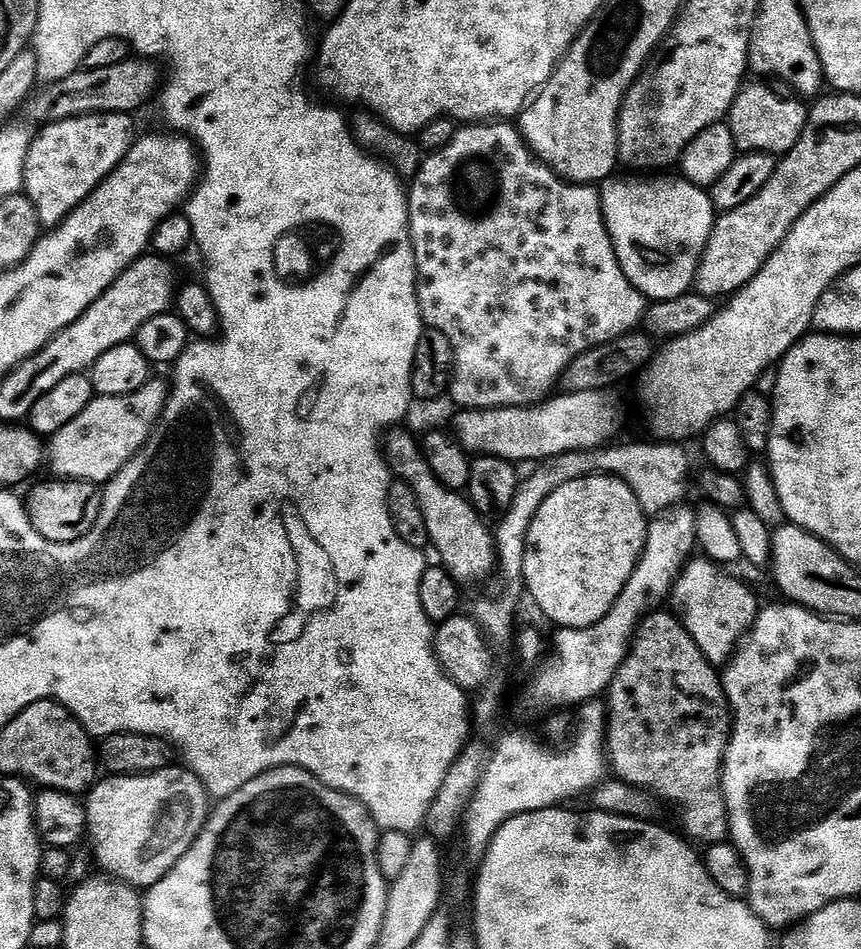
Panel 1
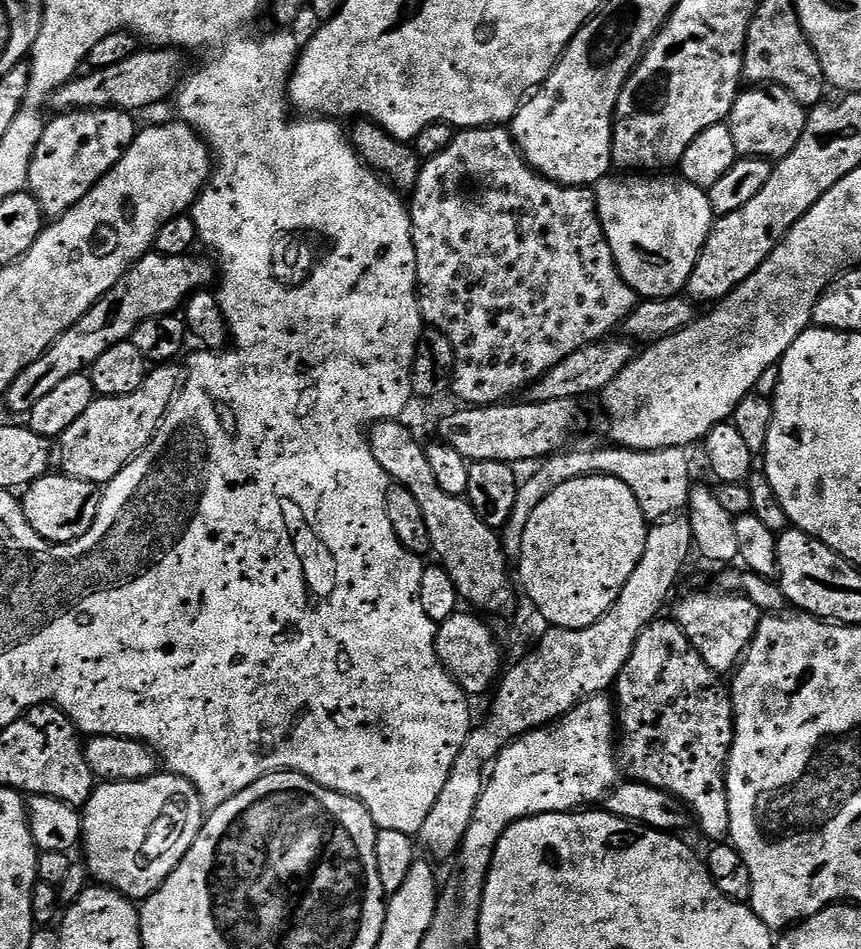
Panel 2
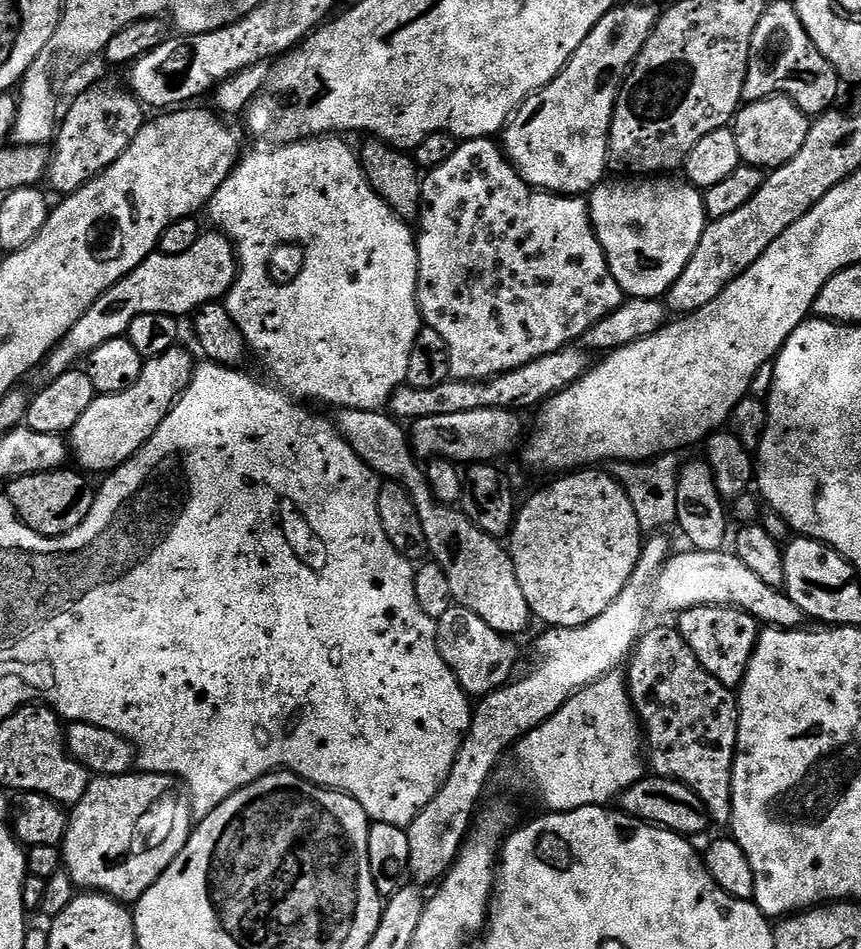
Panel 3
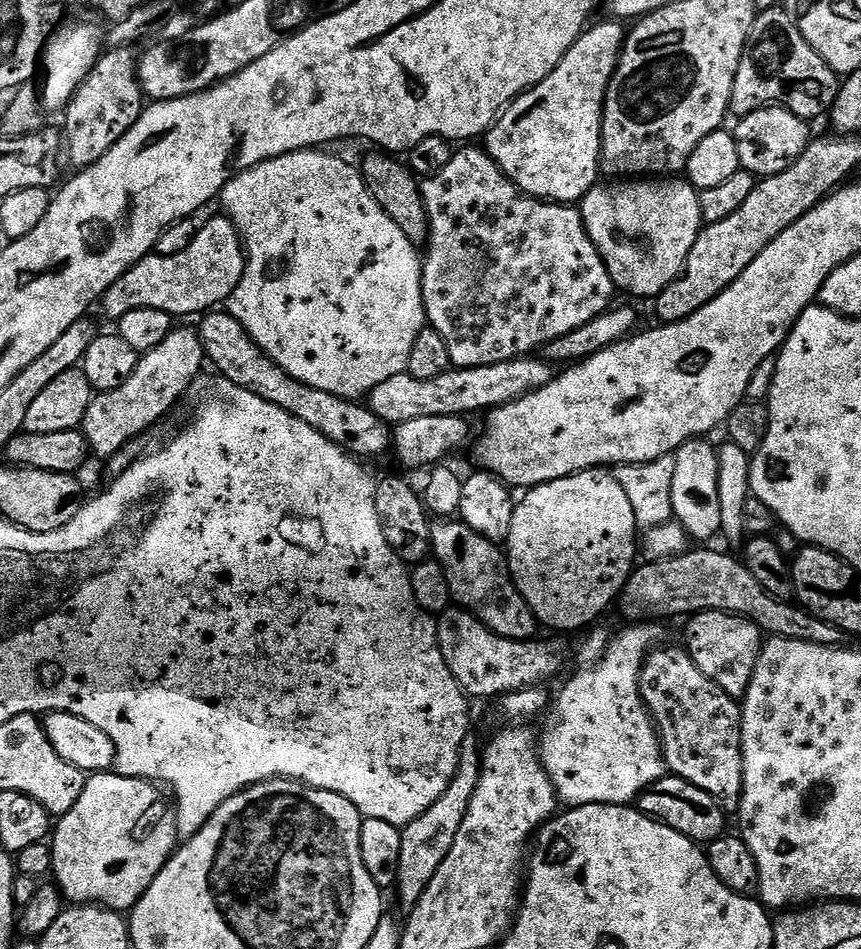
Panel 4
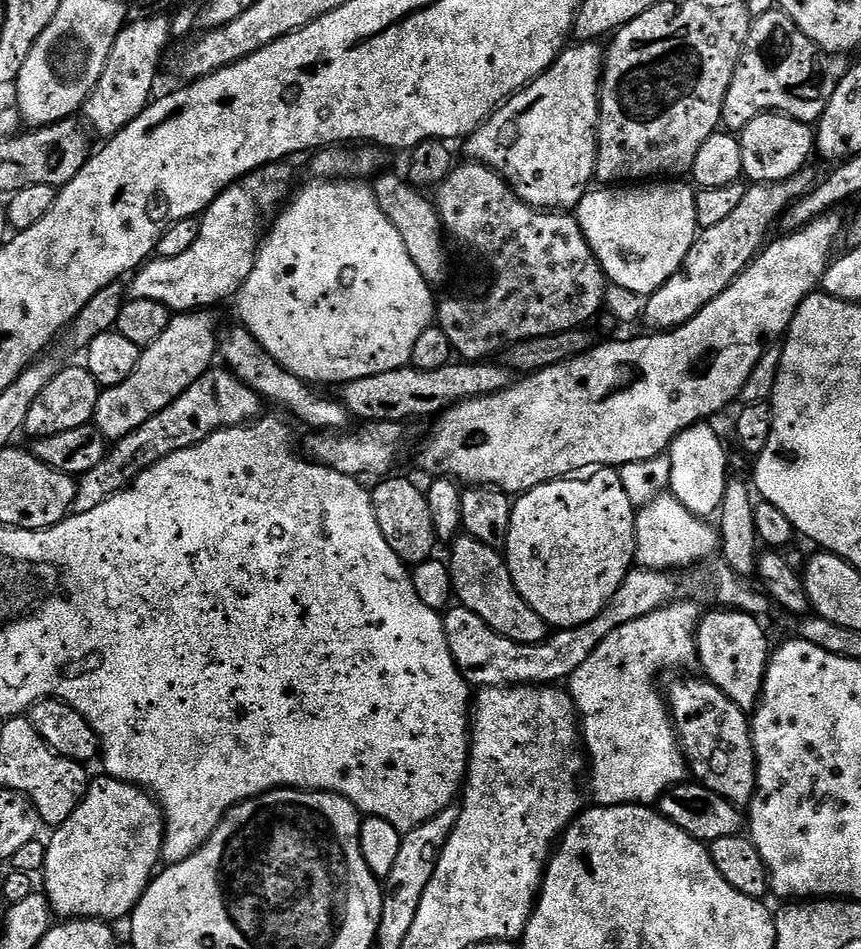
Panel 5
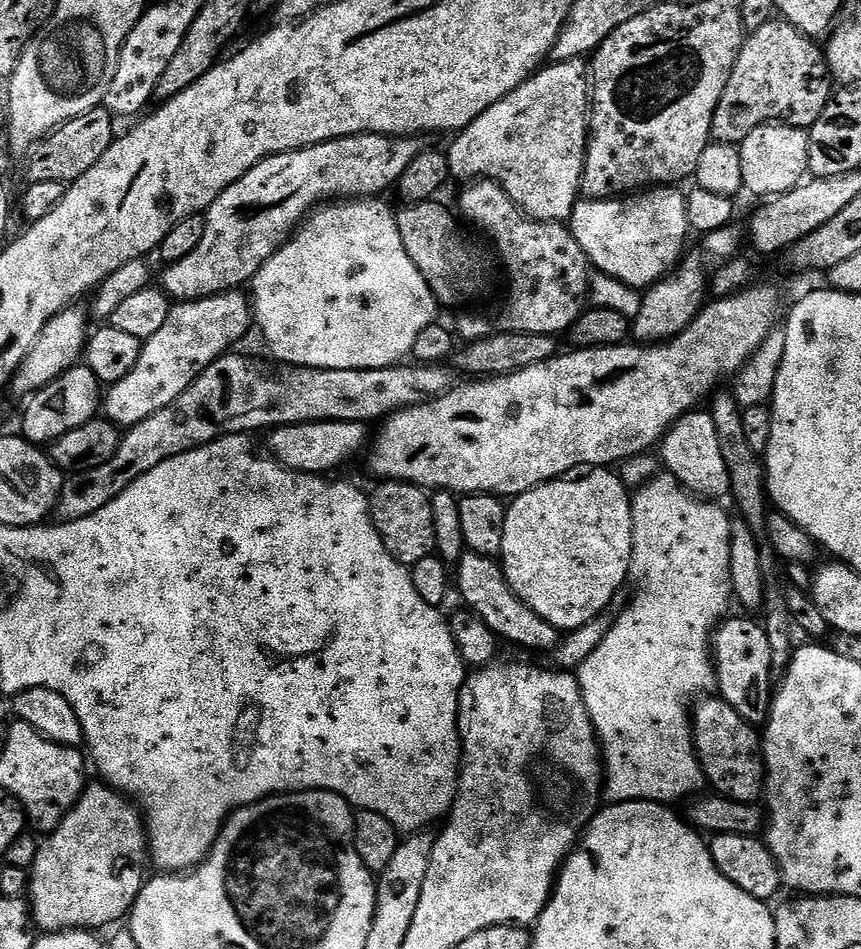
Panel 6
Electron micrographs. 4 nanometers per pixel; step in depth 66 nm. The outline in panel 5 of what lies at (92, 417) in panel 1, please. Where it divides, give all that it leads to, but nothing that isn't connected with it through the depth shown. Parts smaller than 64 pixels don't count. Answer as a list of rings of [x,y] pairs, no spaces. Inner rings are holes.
[[[208,310],[173,315],[162,335],[141,351],[134,374],[130,374],[126,382],[101,391],[94,423],[105,441],[115,442],[138,430],[142,422],[154,418],[158,410],[166,410],[174,398],[178,398],[213,367],[218,356],[218,327],[212,315]]]

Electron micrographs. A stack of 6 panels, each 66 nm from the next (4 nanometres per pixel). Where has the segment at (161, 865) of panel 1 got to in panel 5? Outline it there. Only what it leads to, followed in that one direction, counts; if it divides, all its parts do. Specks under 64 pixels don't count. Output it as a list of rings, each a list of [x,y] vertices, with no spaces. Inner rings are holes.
[[[107,774],[89,783],[84,799],[66,818],[64,824],[55,829],[52,840],[47,841],[48,853],[44,863],[42,891],[52,905],[57,917],[73,920],[103,920],[117,922],[131,917],[136,904],[154,879],[156,863],[161,863],[164,850],[164,812],[145,789],[115,780]]]

